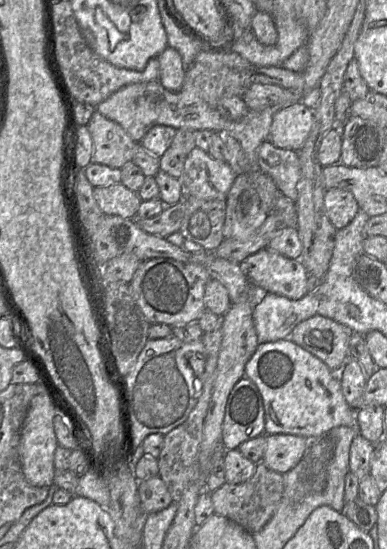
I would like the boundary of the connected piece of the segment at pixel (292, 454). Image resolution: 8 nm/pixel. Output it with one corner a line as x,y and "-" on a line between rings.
266,434
265,452
260,463
277,473
284,474
301,461
309,441
291,434

